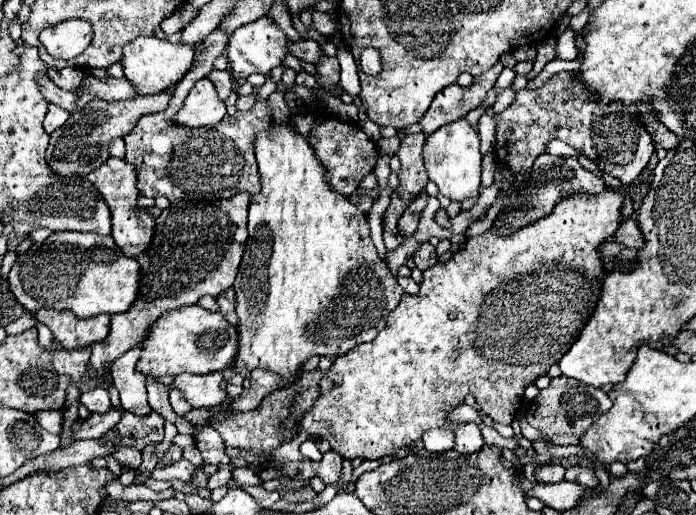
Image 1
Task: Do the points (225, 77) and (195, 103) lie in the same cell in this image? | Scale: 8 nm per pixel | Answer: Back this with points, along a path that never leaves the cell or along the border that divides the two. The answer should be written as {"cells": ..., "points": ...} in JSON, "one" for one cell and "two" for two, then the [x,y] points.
{"cells":"two","points":[[208,78],[213,80],[213,85],[215,85],[215,87],[217,88],[217,93],[219,94],[219,97],[224,101]]}

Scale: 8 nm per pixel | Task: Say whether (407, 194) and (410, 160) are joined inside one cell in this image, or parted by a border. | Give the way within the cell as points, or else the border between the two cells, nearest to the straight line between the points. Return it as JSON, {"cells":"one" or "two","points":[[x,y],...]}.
{"cells":"one","points":[[404,193],[412,176]]}

